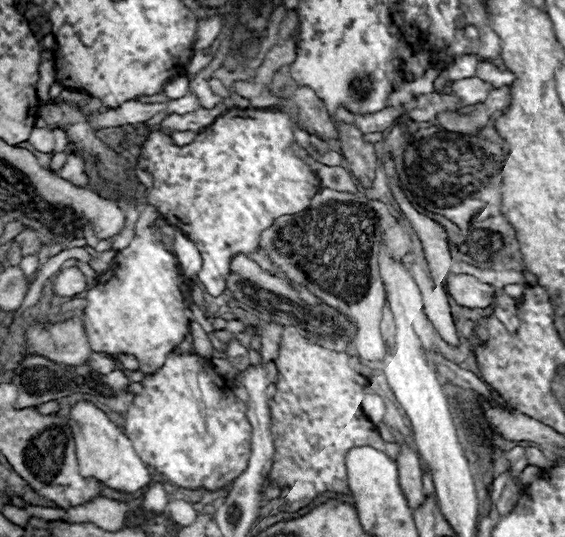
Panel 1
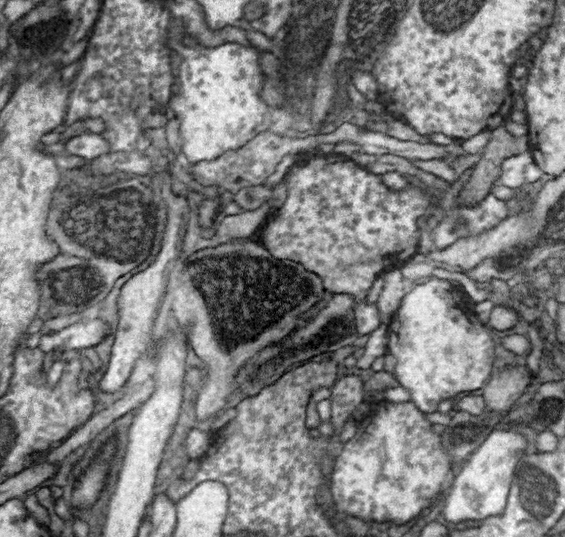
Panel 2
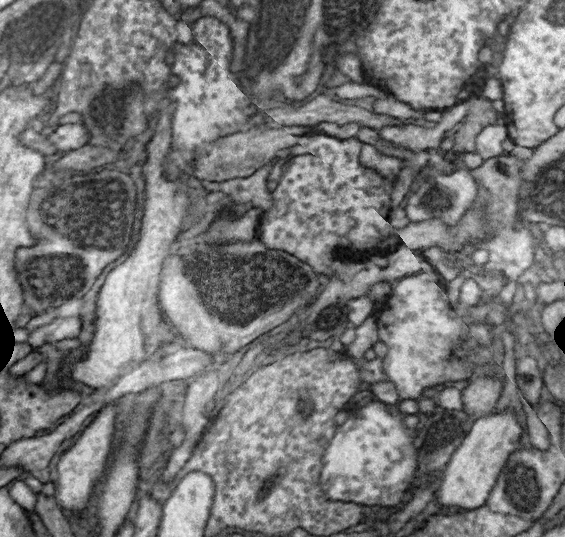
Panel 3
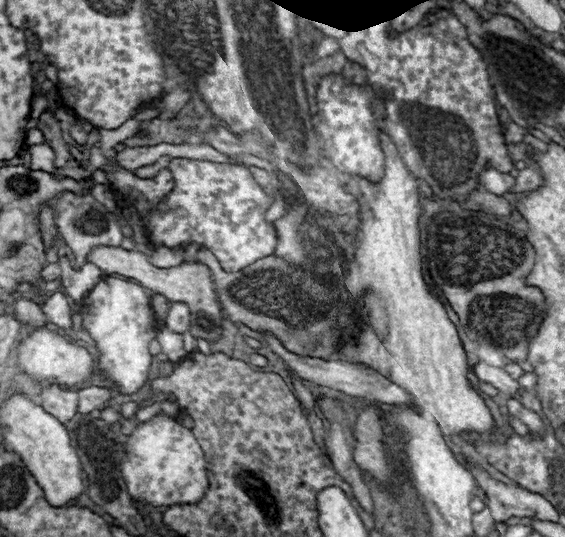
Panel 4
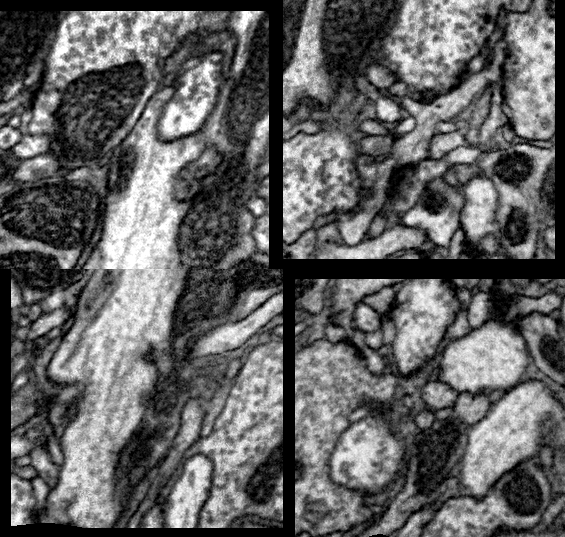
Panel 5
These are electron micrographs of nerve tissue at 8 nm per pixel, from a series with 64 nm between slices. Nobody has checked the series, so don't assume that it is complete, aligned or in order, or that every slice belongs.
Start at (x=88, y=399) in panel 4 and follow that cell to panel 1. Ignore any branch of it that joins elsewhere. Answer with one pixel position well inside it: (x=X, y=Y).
(x=97, y=363)

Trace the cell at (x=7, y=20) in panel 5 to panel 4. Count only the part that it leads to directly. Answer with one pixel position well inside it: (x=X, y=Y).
(x=535, y=77)

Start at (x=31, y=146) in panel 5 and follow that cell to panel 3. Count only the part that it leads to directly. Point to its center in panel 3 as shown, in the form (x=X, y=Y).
(x=69, y=136)

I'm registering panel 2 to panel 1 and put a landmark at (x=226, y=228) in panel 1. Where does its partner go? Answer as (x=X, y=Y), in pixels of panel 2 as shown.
(x=348, y=272)

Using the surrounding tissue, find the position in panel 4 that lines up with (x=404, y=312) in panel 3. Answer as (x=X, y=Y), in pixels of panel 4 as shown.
(x=134, y=316)

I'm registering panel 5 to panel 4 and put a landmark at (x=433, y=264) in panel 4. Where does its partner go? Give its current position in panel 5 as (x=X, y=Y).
(x=98, y=227)

